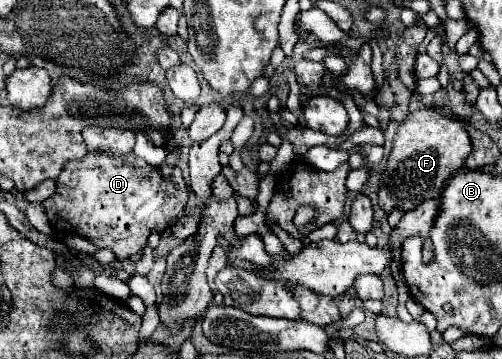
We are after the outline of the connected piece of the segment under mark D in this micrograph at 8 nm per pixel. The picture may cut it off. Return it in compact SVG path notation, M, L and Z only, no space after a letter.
M88 126L88 130L82 132L84 142L88 146L88 154L82 160L66 162L64 170L56 178L56 192L54 196L46 198L42 202L46 216L50 220L50 226L58 234L76 234L86 240L90 240L96 248L110 248L118 260L128 260L134 254L138 254L152 232L162 234L176 218L180 218L186 210L188 200L188 188L182 178L180 168L174 168L174 172L166 178L160 168L150 166L142 158L134 156L134 132L132 130L114 130L114 128L100 128L100 126Z

